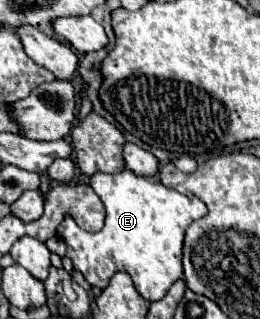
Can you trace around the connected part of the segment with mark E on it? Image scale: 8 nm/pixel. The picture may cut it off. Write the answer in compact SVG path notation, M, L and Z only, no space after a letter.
M123 170L123 172L117 172L117 174L107 174L107 172L95 172L93 176L79 176L75 182L81 182L81 184L87 184L91 186L97 196L103 200L105 204L105 210L107 210L107 218L105 218L105 226L103 230L99 230L97 234L91 234L91 232L85 232L81 230L73 218L65 216L65 220L61 222L61 226L57 228L57 236L65 242L67 246L67 256L71 258L73 262L73 268L79 270L85 280L91 284L91 286L97 286L97 288L107 288L111 276L119 270L125 270L131 274L133 282L135 282L135 288L137 292L147 300L147 302L153 302L153 300L161 300L167 290L171 288L173 282L177 282L179 278L183 278L183 266L181 266L181 254L183 254L183 238L185 238L185 230L187 226L193 222L193 220L199 220L207 214L207 206L205 202L201 202L199 198L191 196L187 198L185 194L179 194L177 190L173 188L167 188L163 186L161 182L153 180L153 178L143 178L143 176L137 176L133 174L131 170Z

